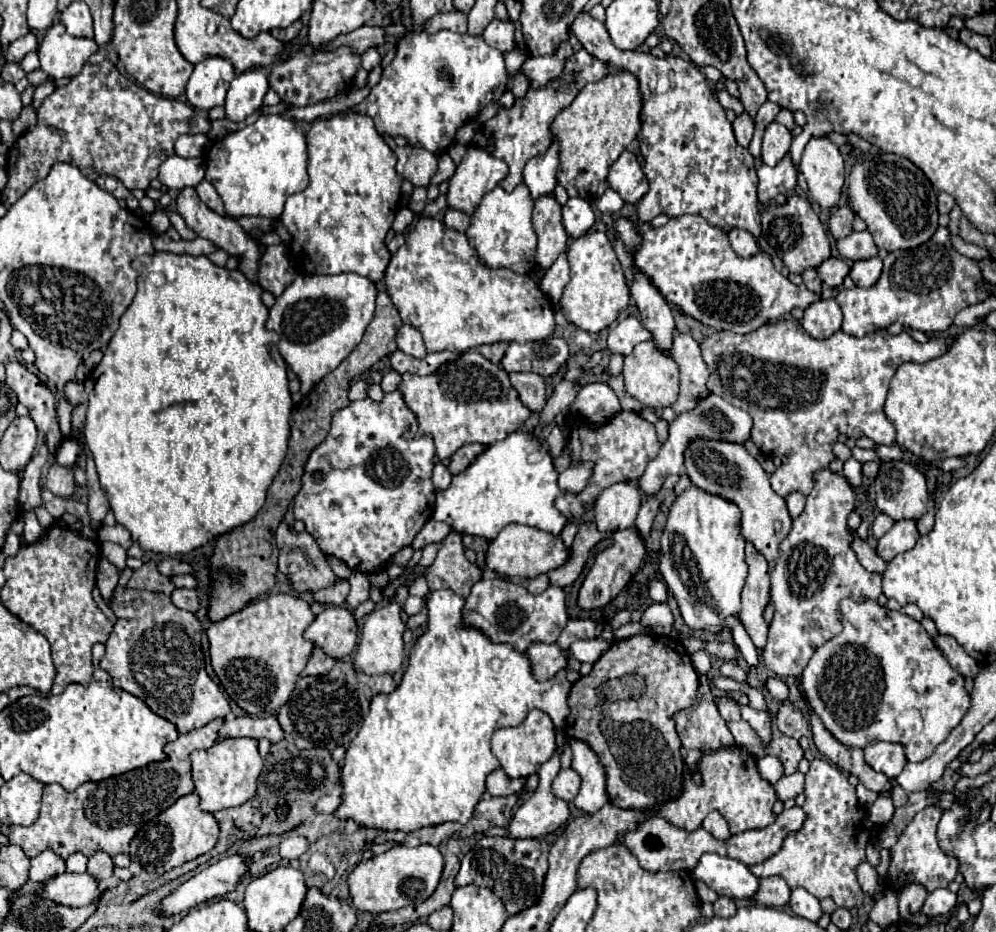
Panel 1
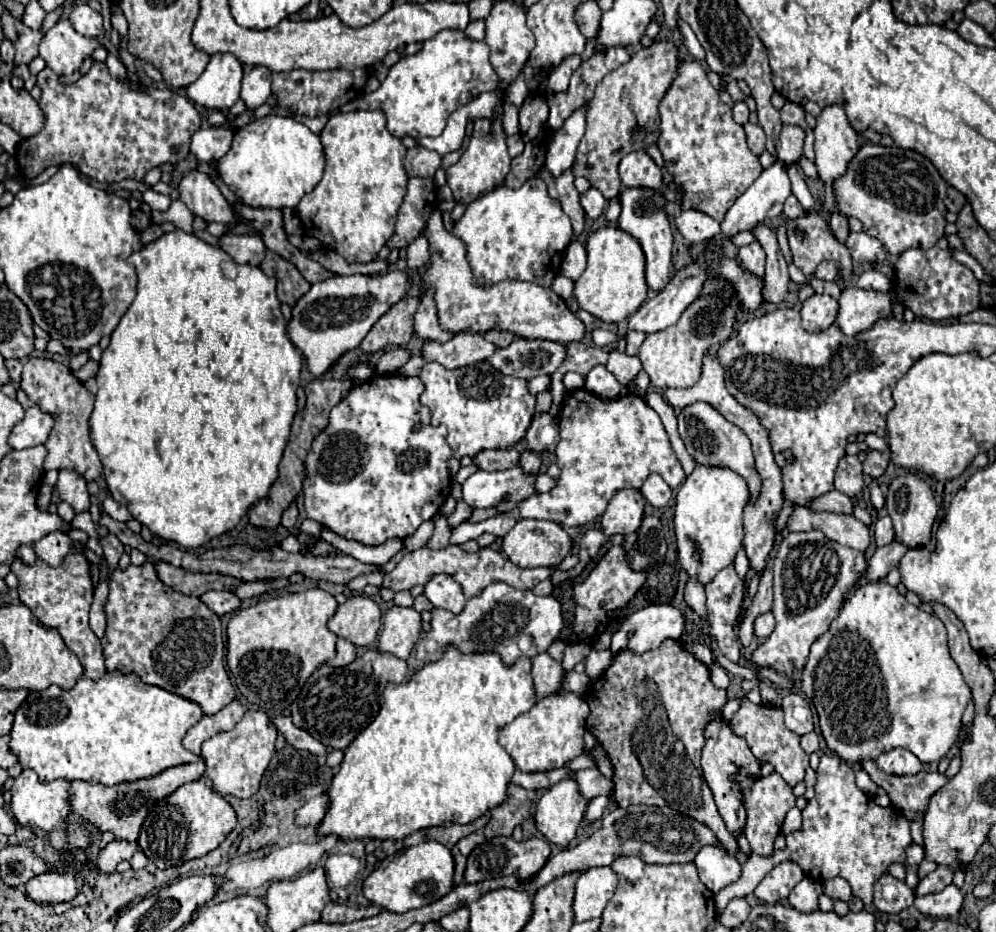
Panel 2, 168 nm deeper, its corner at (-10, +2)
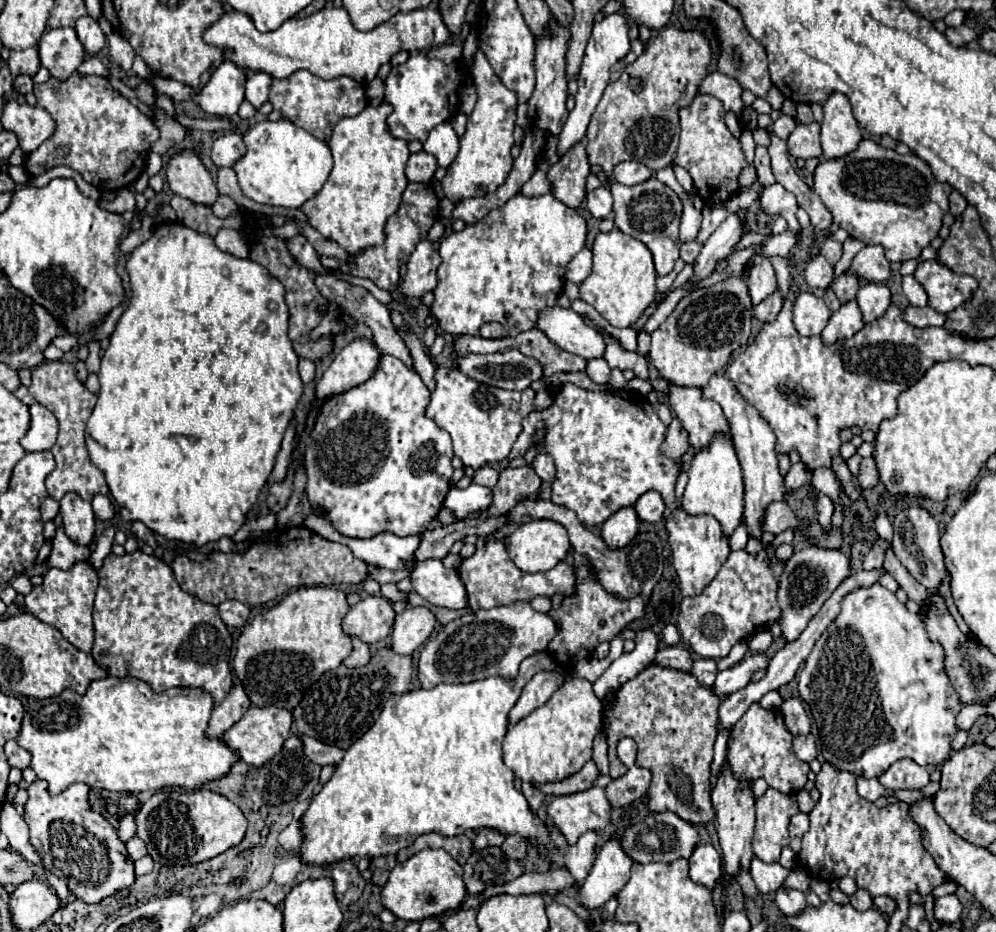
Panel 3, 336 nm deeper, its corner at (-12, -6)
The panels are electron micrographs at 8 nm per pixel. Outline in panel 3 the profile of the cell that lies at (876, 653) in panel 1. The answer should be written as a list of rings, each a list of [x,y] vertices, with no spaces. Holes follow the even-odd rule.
[[[880,584],[850,592],[842,600],[838,618],[818,638],[804,662],[798,690],[812,710],[826,762],[864,778],[880,776],[902,758],[912,758],[924,768],[944,764],[950,758],[950,744],[958,732],[956,716],[964,708],[946,674],[944,648],[928,638],[922,614],[912,614],[896,594]]]

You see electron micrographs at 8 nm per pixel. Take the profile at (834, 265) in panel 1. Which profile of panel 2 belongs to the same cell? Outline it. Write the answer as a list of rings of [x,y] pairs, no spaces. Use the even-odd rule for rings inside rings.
[[[822,262],[822,264],[818,264],[814,276],[820,278],[820,280],[838,280],[836,264],[834,262]]]

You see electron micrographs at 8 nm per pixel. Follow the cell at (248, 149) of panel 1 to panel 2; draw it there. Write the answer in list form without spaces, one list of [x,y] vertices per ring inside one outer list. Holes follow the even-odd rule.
[[[268,114],[234,132],[232,148],[220,158],[224,184],[254,208],[294,208],[304,194],[312,192],[324,172],[320,138],[290,116]]]

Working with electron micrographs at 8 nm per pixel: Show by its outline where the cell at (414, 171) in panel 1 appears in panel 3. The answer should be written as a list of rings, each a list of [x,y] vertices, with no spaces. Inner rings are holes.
[[[418,152],[418,154],[410,154],[410,160],[406,164],[406,176],[410,182],[424,182],[428,184],[434,176],[434,172],[438,170],[438,162],[432,154],[428,152]]]

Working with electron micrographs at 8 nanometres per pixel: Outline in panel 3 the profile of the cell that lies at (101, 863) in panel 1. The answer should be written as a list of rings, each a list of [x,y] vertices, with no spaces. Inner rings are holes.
[[[134,836],[126,842],[126,850],[128,850],[130,860],[140,860],[142,856],[146,856],[146,844],[138,836]]]

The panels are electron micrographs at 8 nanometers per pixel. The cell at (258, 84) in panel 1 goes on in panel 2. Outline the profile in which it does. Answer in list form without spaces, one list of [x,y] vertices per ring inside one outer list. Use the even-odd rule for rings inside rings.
[[[254,66],[244,74],[240,98],[246,102],[248,110],[262,106],[270,94],[270,70],[266,66]]]

